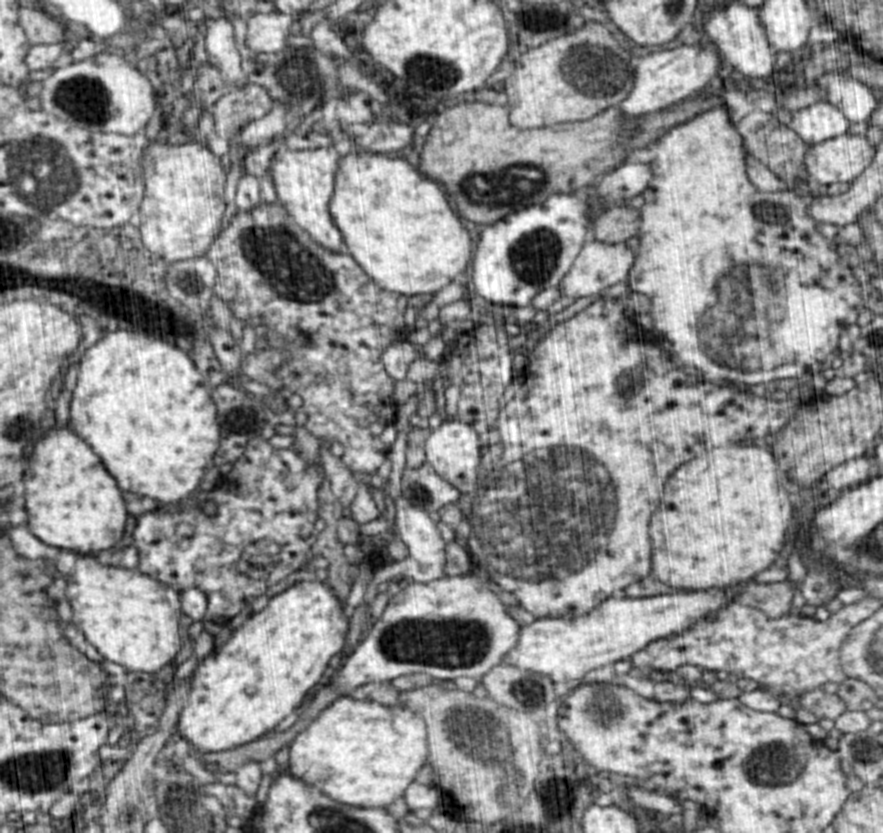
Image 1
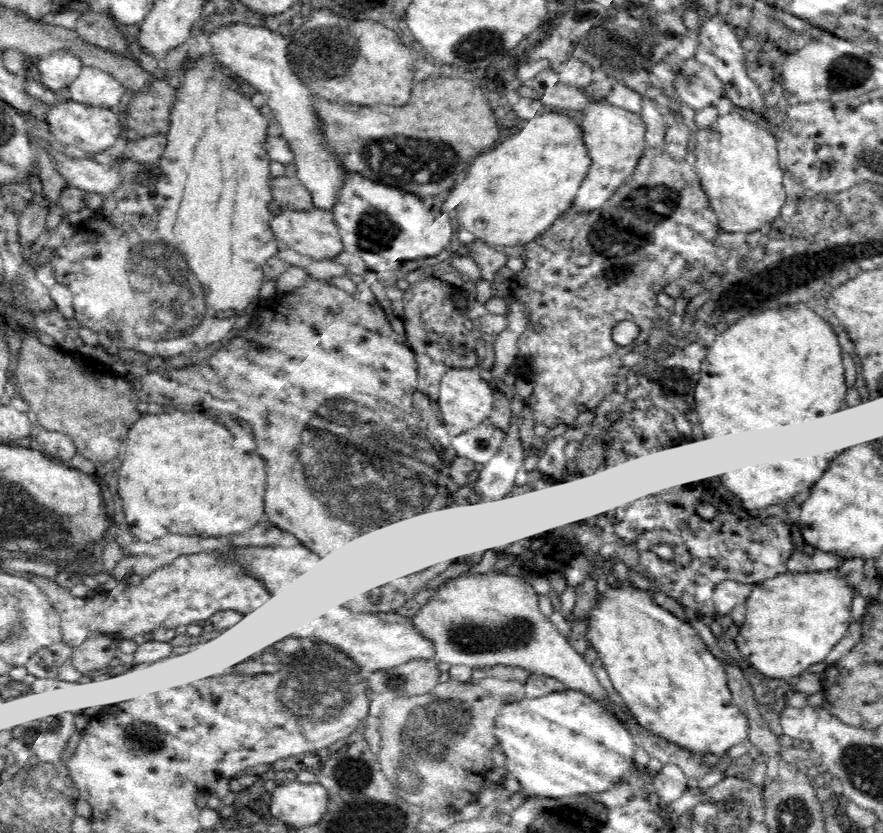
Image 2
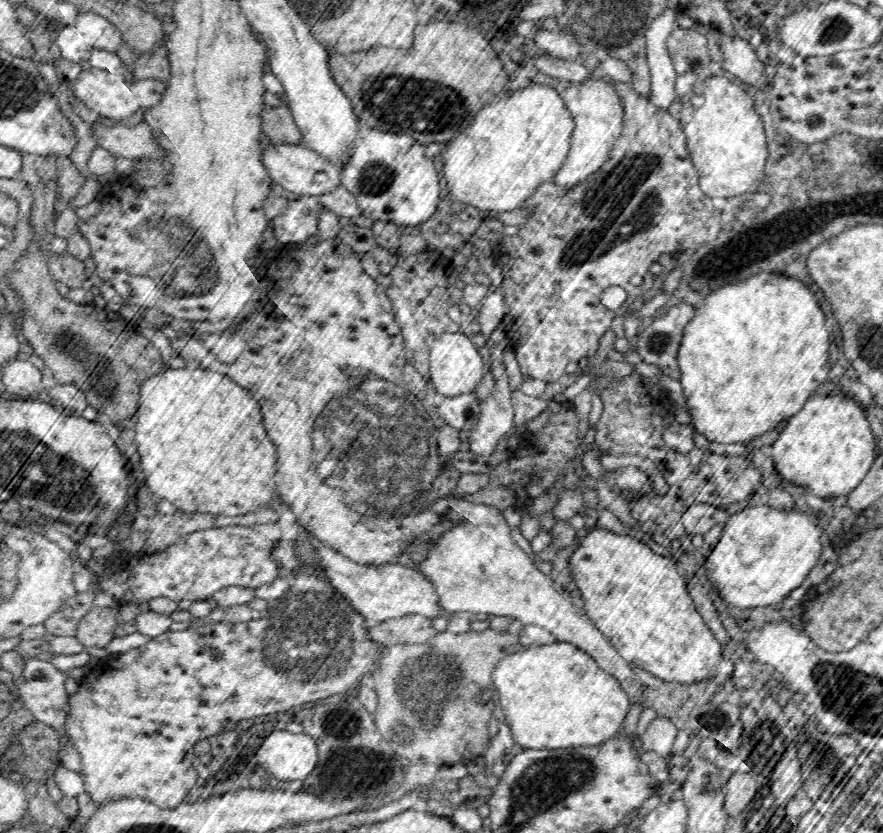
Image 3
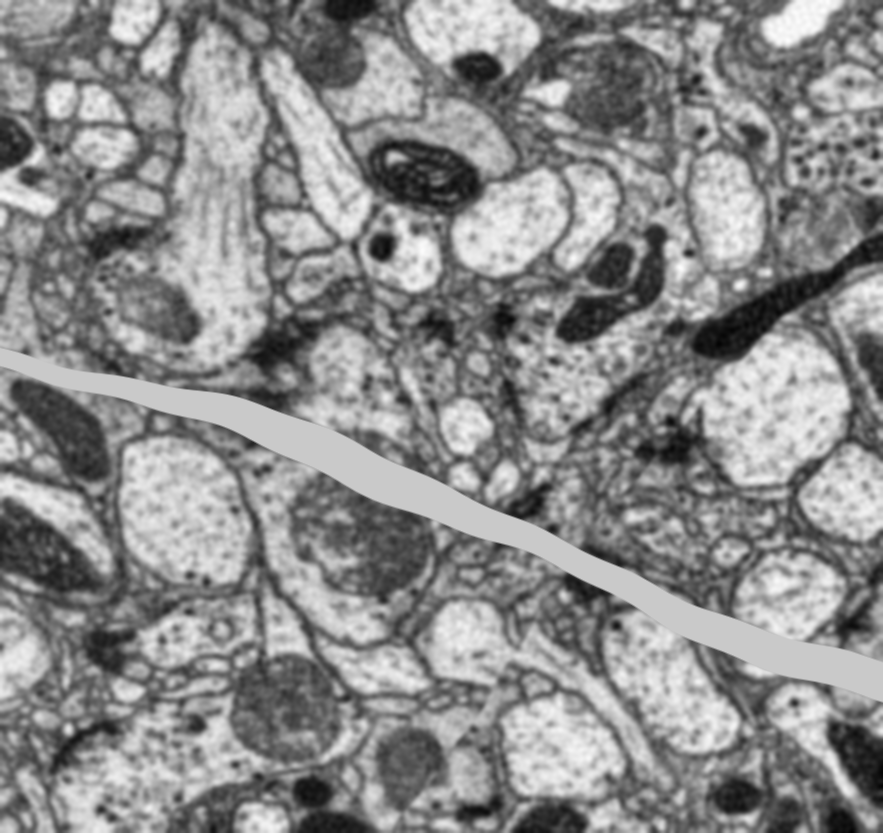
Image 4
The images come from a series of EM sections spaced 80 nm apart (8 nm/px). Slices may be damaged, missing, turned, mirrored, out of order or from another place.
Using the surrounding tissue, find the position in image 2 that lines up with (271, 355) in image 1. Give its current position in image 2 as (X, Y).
(648, 313)

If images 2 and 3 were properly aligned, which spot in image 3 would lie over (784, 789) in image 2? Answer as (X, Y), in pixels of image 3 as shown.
(756, 714)

